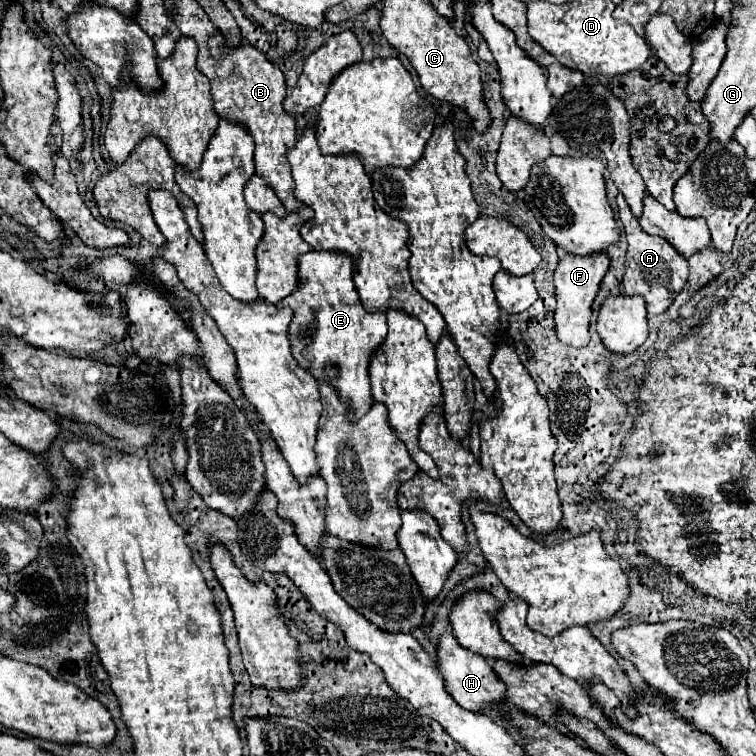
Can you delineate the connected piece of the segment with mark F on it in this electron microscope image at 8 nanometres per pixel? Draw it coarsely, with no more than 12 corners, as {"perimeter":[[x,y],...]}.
{"perimeter":[[562,252],[554,274],[554,330],[562,344],[590,342],[592,304],[606,254]]}

